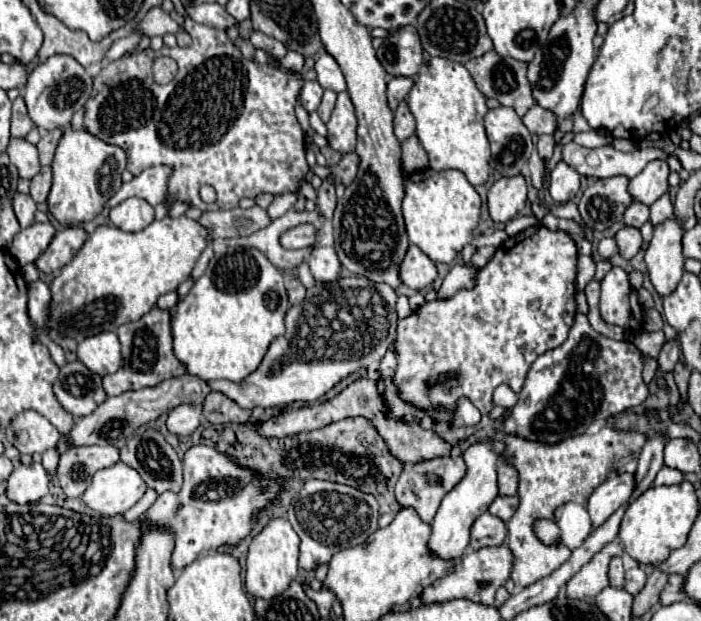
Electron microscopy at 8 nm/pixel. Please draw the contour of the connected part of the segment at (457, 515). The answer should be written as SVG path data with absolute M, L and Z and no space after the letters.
M489 440L481 444L473 444L463 452L463 460L467 464L465 478L443 498L435 520L433 520L433 532L429 538L429 550L433 556L441 560L457 560L463 556L465 548L469 546L469 528L475 522L477 516L481 516L489 504L497 498L497 462L501 454L503 444L493 444Z

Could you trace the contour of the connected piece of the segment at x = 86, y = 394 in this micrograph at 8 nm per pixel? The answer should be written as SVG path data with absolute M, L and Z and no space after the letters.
M83 362L65 364L55 384L55 396L59 404L75 418L87 416L107 400L101 376L93 374Z

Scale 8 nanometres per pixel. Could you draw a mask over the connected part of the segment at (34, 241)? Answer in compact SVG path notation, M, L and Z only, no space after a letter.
M35 222L13 238L13 248L9 248L9 252L21 266L35 262L47 250L53 236L55 236L55 228L51 222L45 224Z

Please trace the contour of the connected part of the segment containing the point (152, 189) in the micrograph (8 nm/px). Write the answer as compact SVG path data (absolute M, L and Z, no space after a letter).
M153 166L147 168L145 172L141 172L139 176L135 176L131 182L123 184L109 200L107 206L113 208L117 204L121 204L127 198L141 198L147 200L151 206L157 206L165 200L165 184L169 180L169 168L165 166Z

